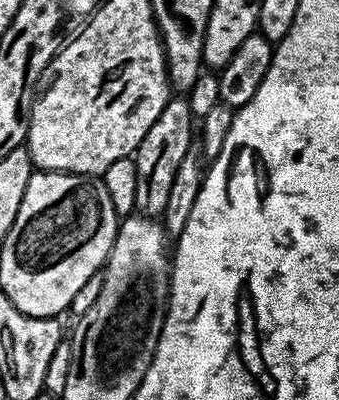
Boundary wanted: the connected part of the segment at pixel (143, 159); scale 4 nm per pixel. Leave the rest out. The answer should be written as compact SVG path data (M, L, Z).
M172 97L168 99L165 109L161 109L161 117L153 121L149 133L141 137L141 145L133 156L137 169L135 211L138 214L159 217L162 216L165 205L169 205L169 192L173 186L173 177L177 177L177 169L181 161L185 161L185 153L189 153L193 145L191 122L193 122L193 116L187 98Z

